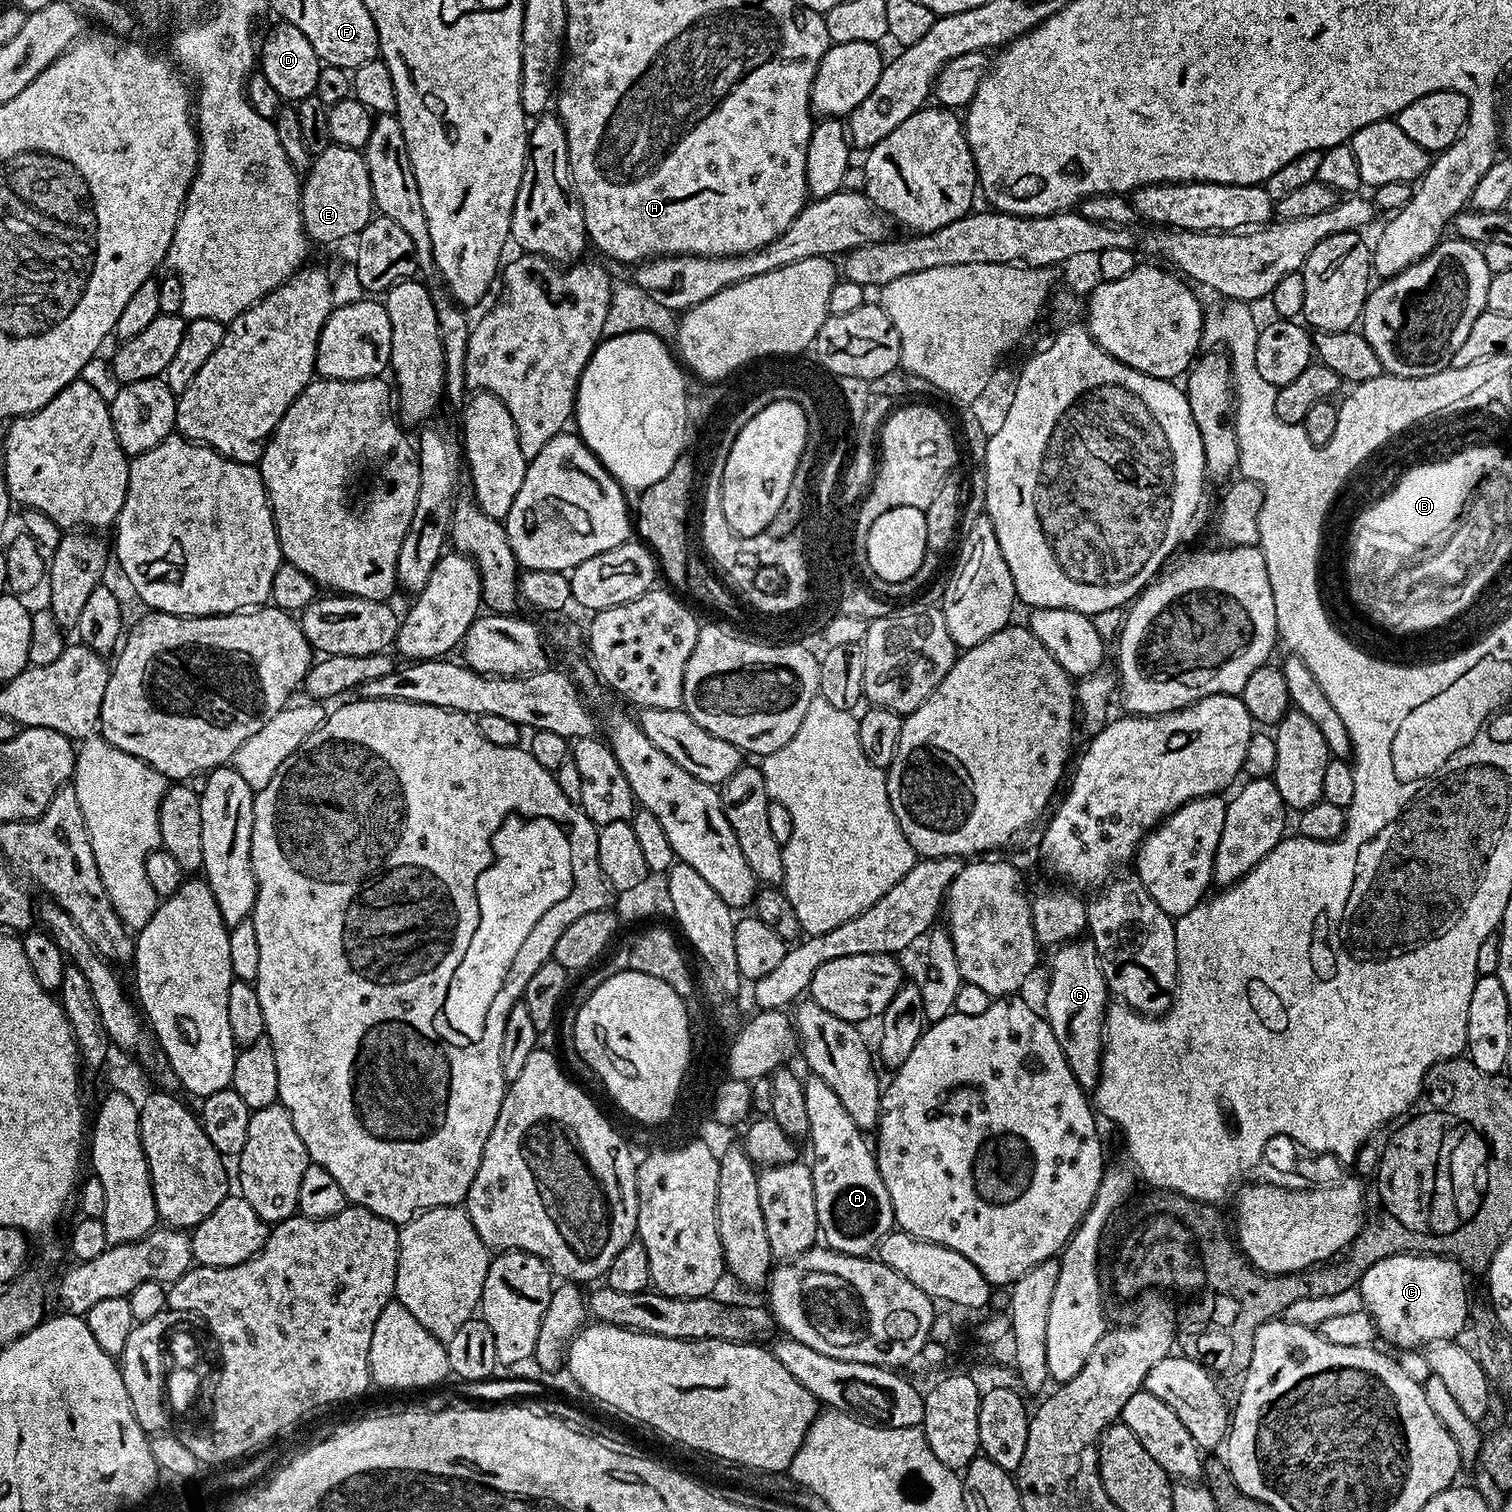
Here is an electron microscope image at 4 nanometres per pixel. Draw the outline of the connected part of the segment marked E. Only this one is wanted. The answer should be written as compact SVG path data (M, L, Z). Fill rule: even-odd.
M331 143L322 153L314 156L302 180L300 213L304 232L313 245L336 244L347 236L355 237L368 225L374 215L374 205L361 149Z

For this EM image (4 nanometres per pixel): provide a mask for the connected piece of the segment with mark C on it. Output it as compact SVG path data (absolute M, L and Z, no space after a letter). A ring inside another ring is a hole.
M1405 1254L1376 1261L1366 1270L1358 1285L1363 1300L1363 1311L1372 1318L1379 1339L1389 1340L1396 1348L1420 1348L1439 1340L1455 1341L1468 1321L1470 1285L1464 1281L1466 1269L1450 1256L1439 1254Z

